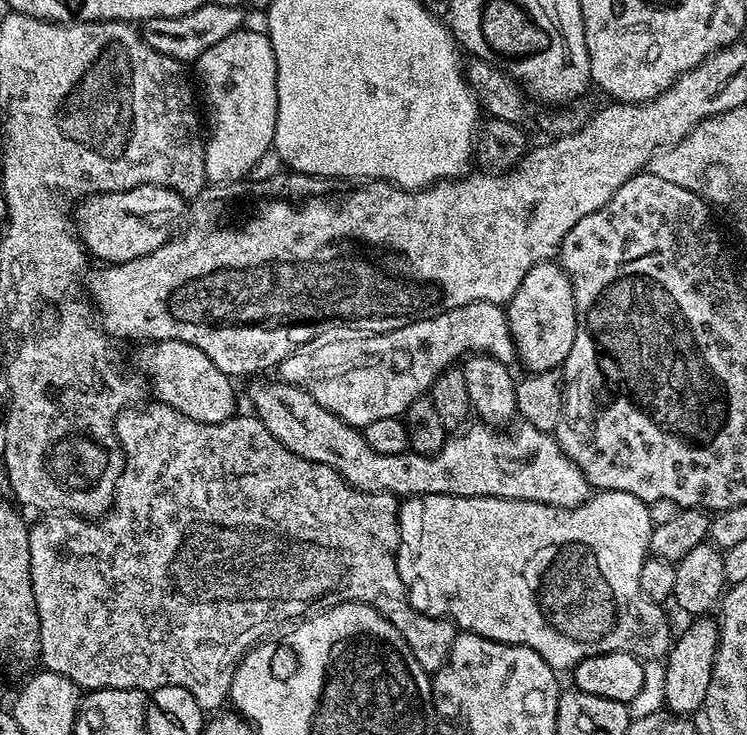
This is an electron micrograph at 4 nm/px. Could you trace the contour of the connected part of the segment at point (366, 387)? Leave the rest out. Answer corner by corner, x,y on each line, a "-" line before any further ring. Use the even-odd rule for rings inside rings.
470,302
466,306
454,306
454,310
446,310
442,314
431,316
425,320
415,320
406,326
402,326
398,330
377,332
375,334
352,334
347,338
332,338
327,342
320,342
315,346
305,347
299,352
290,353
290,355
278,365
278,376
279,379
285,380
287,384
299,384
300,387
311,394
319,404
326,406
326,410
330,410
335,416
342,418
342,422
346,422
352,428
363,430
366,426
370,426
370,422
374,422
378,418
403,417
405,410
407,410
415,400
421,399
421,397
431,389
432,383
434,383
446,369
453,367
457,362
463,361
465,357
473,353
484,353
488,356
493,356
498,362
507,365
511,365
513,361
517,359
516,347
512,341
510,326
508,325
508,314
501,305
491,304
490,302

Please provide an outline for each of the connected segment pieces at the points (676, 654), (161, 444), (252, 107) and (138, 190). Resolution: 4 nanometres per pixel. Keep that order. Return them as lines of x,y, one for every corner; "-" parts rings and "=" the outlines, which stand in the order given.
696,618
684,633
675,637
668,649
664,664
664,708
678,715
699,713
704,706
706,690
710,686
710,674
714,670
716,646
720,641
720,629
715,619
=
151,403
123,408
116,419
116,436
120,439
120,449
124,451
124,469
112,495
111,508
103,516
92,519
74,516
71,512
44,514
37,524
29,527
30,578
40,623
38,660
47,671
70,678
70,682
82,690
137,688
150,694
162,686
182,686
194,694
198,706
205,713
212,714
229,703
233,671
248,651
265,638
279,633
287,620
308,620
339,604
365,604
378,610
378,614
382,614
382,618
386,618
386,622
390,622
390,626
406,638
406,646
410,646
414,658
418,658
418,666
422,666
422,670
434,674
444,665
458,629
451,620
442,616
422,615
408,600
408,591
396,565
401,505
397,497
390,492
358,490
347,484
338,470
294,454
282,446
282,442
278,442
278,438
274,438
274,434
270,434
270,430
266,430
264,423
255,415
237,414
221,424
207,424
194,422
194,418
186,418
186,414
165,404
=
241,30
222,38
218,46
210,46
206,54
194,61
194,76
204,87
204,96
208,99
208,108
212,111
212,129
207,129
204,145
206,162
206,181
214,184
238,184
251,177
252,168
262,158
262,154
273,151
272,139
278,114
278,90
276,89
276,59
272,43
263,31
248,32
=
143,184
121,192
97,192
83,197
76,212
74,208
74,231
89,257
97,256
105,265
125,264
158,250
172,239
186,216
184,200
181,193
160,184

